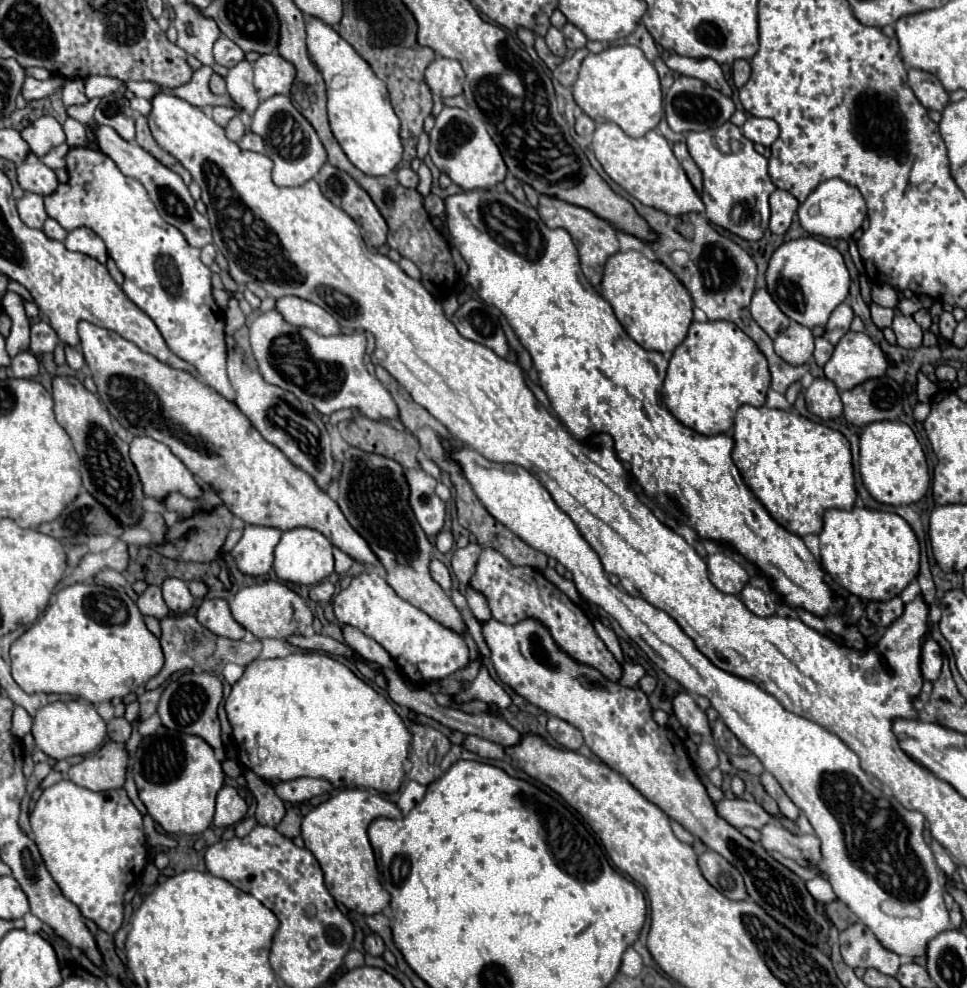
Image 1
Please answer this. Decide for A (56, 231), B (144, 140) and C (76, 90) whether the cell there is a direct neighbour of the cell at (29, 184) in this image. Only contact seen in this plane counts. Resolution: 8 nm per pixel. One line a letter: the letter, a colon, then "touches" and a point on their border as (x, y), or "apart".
A: apart
B: apart
C: apart

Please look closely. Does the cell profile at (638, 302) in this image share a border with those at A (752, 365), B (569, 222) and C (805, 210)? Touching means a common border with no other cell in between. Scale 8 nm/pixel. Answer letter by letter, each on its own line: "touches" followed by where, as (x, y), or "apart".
A: touches (684, 338)
B: touches (604, 267)
C: apart

